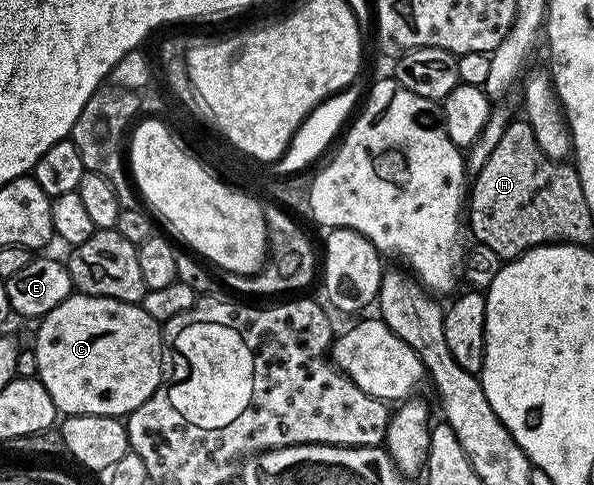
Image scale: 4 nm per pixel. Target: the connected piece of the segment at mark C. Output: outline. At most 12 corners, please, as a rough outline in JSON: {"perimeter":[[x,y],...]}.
{"perimeter":[[72,294],[38,321],[67,416],[126,417],[165,376],[138,304]]}

